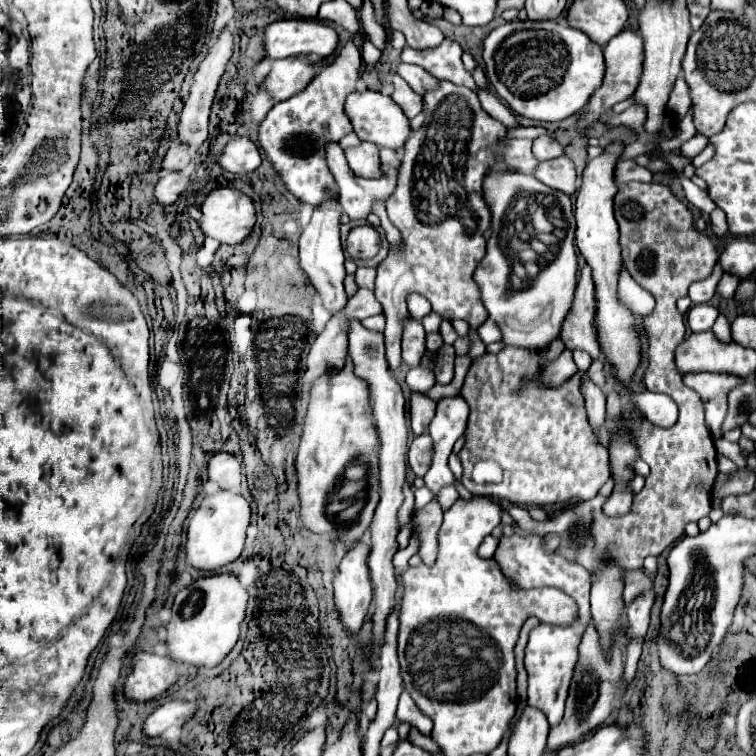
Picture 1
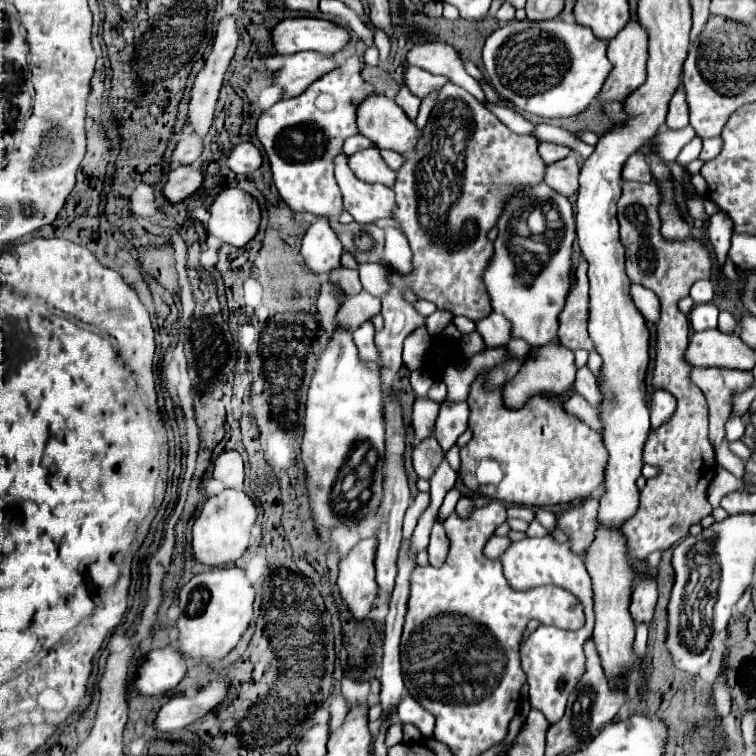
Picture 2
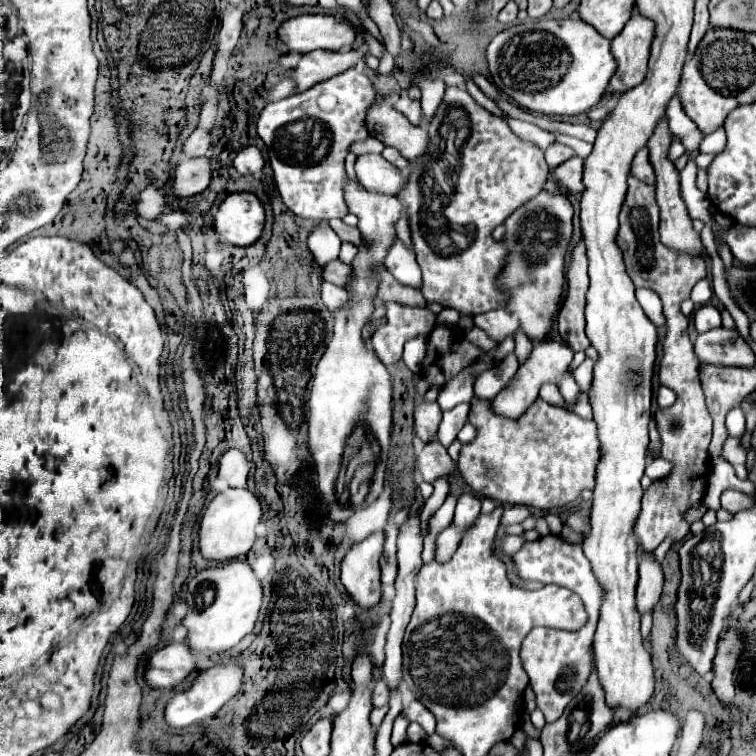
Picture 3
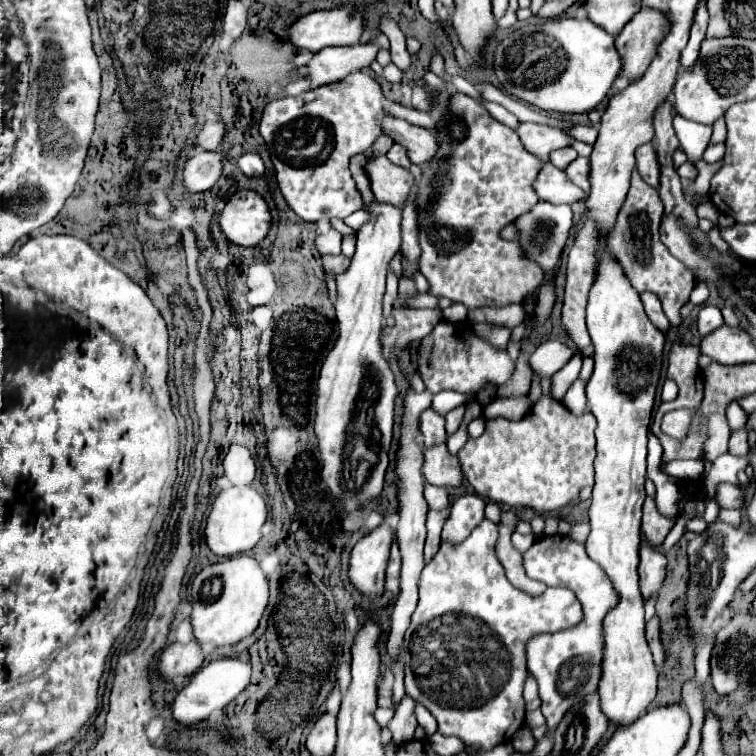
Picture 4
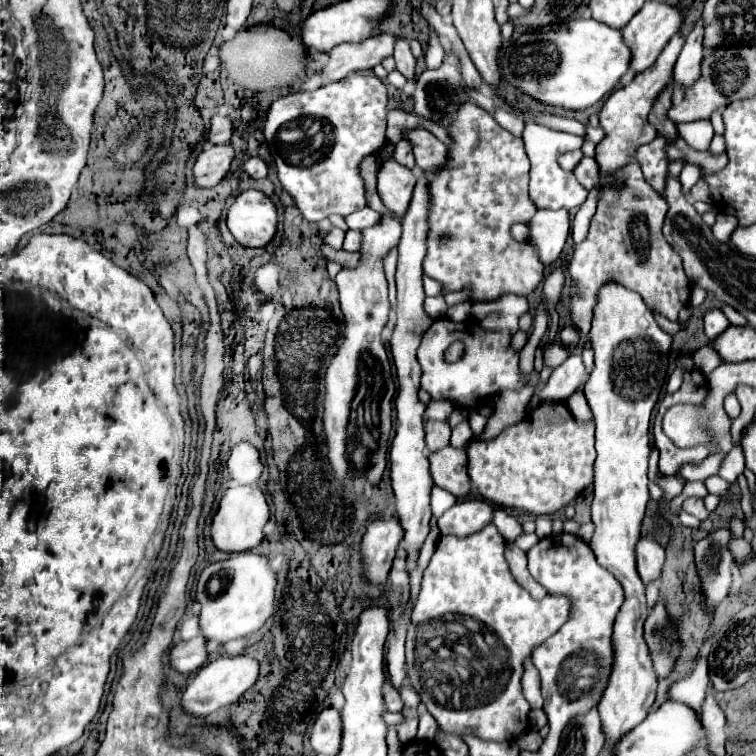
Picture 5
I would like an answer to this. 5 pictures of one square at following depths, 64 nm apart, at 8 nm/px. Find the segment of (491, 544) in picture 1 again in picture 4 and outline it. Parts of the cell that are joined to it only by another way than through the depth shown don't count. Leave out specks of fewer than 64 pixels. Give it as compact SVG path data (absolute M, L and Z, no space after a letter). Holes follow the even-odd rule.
M518 532L512 534L512 544L514 544L514 548L520 550L520 552L526 552L526 550L534 544L534 540L536 540L534 534L518 534Z

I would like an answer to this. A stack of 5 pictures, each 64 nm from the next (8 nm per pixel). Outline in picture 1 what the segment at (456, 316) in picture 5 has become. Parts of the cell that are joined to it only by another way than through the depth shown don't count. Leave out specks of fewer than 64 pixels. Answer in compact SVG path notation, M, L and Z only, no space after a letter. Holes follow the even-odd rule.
M431 311L428 316L422 318L422 324L424 324L424 328L426 328L427 333L438 332L442 320L442 316L438 315L436 312Z

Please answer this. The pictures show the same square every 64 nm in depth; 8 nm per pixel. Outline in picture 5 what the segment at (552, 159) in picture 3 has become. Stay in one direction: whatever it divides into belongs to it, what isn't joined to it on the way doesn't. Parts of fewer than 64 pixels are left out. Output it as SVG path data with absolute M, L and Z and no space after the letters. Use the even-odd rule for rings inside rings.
M574 150L574 152L566 152L562 158L560 158L560 166L568 172L572 172L572 168L576 168L576 164L582 160L582 150Z

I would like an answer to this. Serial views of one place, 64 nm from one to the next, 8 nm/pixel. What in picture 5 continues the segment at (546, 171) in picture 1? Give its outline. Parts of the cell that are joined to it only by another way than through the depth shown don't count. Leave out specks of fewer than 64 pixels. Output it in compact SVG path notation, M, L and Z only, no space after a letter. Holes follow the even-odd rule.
M582 158L582 162L576 166L574 170L578 182L586 188L586 190L592 190L596 184L598 184L598 178L600 178L600 168L596 164L594 158Z

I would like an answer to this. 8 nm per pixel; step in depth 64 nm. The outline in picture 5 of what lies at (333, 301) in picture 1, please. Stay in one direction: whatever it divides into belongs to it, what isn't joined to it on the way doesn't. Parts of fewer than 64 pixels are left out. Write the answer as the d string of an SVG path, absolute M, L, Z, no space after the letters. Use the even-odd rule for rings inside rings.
M332 228L332 230L328 232L328 236L324 238L324 244L330 244L330 246L334 246L334 248L342 248L344 236L346 236L344 230L340 230L340 228Z

